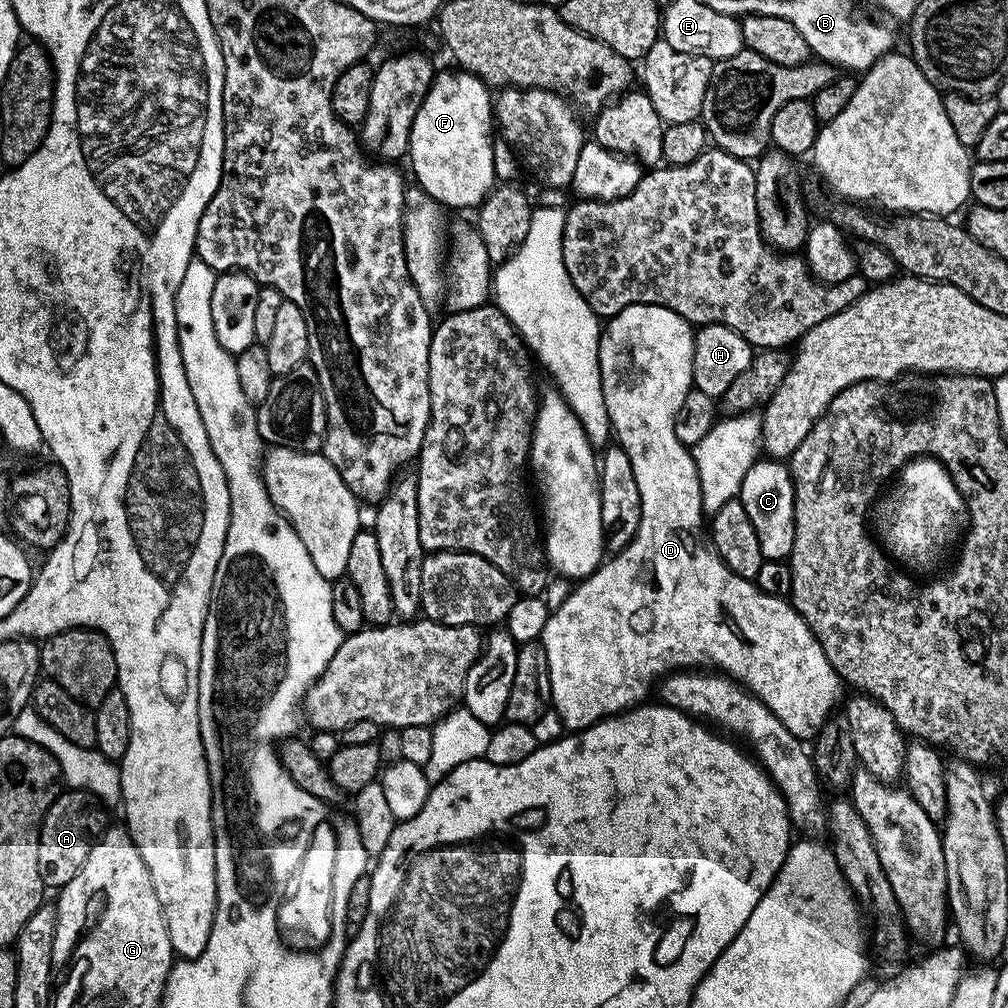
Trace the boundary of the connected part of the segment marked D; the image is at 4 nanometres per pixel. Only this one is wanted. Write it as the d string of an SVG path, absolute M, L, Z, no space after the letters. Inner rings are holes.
M631 304L626 306L626 310L611 317L603 325L600 333L602 398L606 398L606 410L610 414L615 443L624 448L626 454L630 454L630 466L634 466L634 482L638 482L638 498L640 499L640 521L634 538L623 550L609 555L599 568L585 576L573 587L576 589L557 608L555 605L551 609L546 626L539 638L539 642L546 650L546 660L549 662L550 690L552 691L550 704L569 733L581 732L583 728L594 726L599 720L610 716L619 716L629 708L645 703L649 699L648 687L651 686L652 679L654 679L654 684L657 678L663 678L669 672L703 668L719 670L723 675L730 676L744 685L762 702L766 702L766 706L770 706L774 718L778 718L778 722L782 722L782 726L786 726L786 730L790 730L790 734L794 734L799 740L808 742L820 733L822 726L837 711L842 700L842 695L840 696L842 681L840 675L830 666L830 662L826 658L822 646L814 638L810 626L806 626L806 622L797 614L791 603L785 597L766 594L755 582L731 572L722 562L720 555L710 547L710 540L706 535L706 513L701 504L696 463L692 458L689 445L678 442L678 434L674 434L674 414L678 414L678 409L682 406L686 394L694 387L692 359L694 358L695 341L693 325L682 319L674 310L657 304Z

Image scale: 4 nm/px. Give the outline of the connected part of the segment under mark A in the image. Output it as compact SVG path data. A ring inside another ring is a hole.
M83 790L61 791L50 810L46 810L38 838L38 874L42 874L45 889L64 888L66 882L82 870L82 862L86 862L92 845L100 839L100 833L106 827L104 811L105 805L93 793Z

